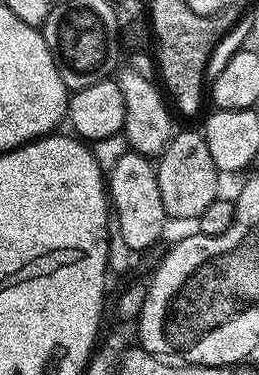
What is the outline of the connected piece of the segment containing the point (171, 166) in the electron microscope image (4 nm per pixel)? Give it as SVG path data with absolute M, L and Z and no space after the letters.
M179 130L163 149L156 163L156 170L160 185L160 201L164 201L164 209L171 220L197 221L200 213L204 213L204 209L208 209L212 201L220 198L220 191L218 191L220 172L212 161L212 153L208 153L206 138L201 130Z

